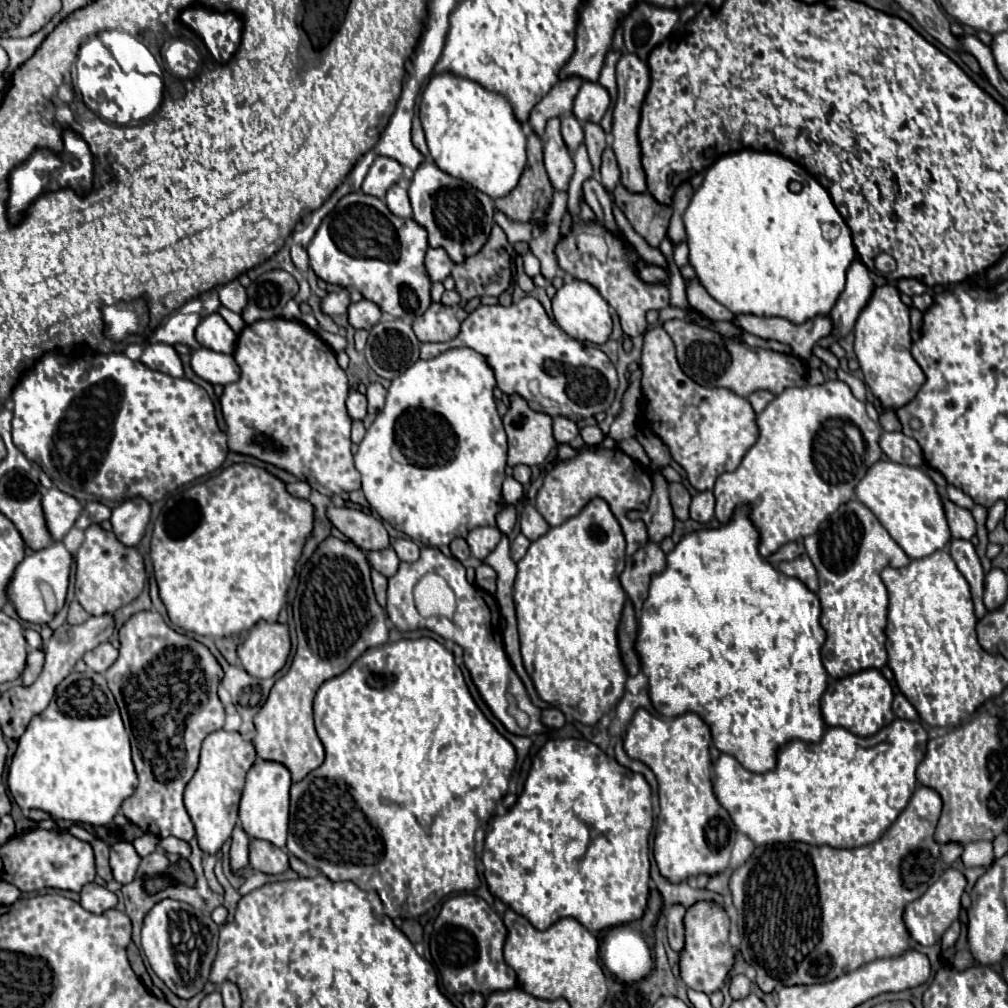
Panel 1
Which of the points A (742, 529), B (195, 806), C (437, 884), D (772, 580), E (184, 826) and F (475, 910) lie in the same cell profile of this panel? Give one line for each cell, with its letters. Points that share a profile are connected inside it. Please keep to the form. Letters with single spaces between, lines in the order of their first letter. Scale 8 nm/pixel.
A D
B
C
E
F

